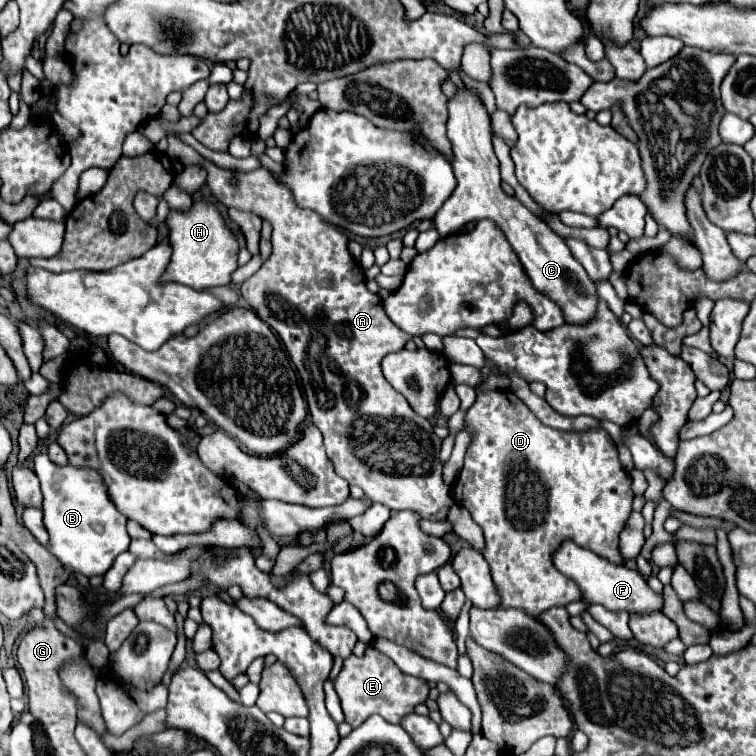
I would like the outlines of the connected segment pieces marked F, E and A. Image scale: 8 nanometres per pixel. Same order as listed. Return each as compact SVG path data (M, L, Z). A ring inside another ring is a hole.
M563 541L555 549L551 561L565 577L569 577L577 583L577 587L581 589L581 601L585 605L601 603L611 611L635 611L635 613L657 611L663 605L661 595L657 595L649 589L647 581L641 577L641 573L637 569L629 569L627 565L617 565L613 561L607 561L605 557L601 557L589 549L583 549L579 545L575 545L573 541Z
M369 647L363 657L347 657L333 685L341 699L345 721L351 727L359 727L367 717L375 713L389 723L399 723L403 715L411 713L413 707L417 703L423 703L429 695L429 687L423 679L399 673L399 669L395 669L395 663L389 657L383 657L383 653L379 653L375 647Z
M169 137L167 155L169 159L179 161L183 167L199 165L205 169L211 195L225 207L255 213L263 221L271 223L273 253L261 265L261 269L241 285L241 297L285 343L285 349L299 371L311 419L325 437L327 457L331 459L335 473L349 481L349 485L361 487L365 497L373 503L383 503L393 511L409 509L431 521L447 521L455 499L451 497L451 487L441 479L441 439L433 433L431 423L419 417L407 405L405 397L395 391L381 373L381 359L391 351L399 351L405 341L411 339L411 335L389 321L389 317L383 313L379 295L365 287L365 275L347 249L344 231L323 221L315 211L297 207L291 193L279 185L265 167L241 173L241 177L237 177L239 173L217 167L175 137ZM233 177L237 177L237 185L231 185Z

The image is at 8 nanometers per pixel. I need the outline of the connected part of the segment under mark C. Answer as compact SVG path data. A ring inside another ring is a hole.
M467 85L457 87L457 93L447 103L449 121L447 121L447 139L453 149L453 173L457 187L451 197L435 215L435 227L439 235L451 235L461 231L467 223L475 219L495 219L499 229L505 233L507 241L519 255L533 287L555 301L569 325L587 325L597 315L597 289L583 265L571 255L563 237L559 237L545 221L535 217L517 197L507 195L501 189L499 159L493 151L489 113L481 97Z

